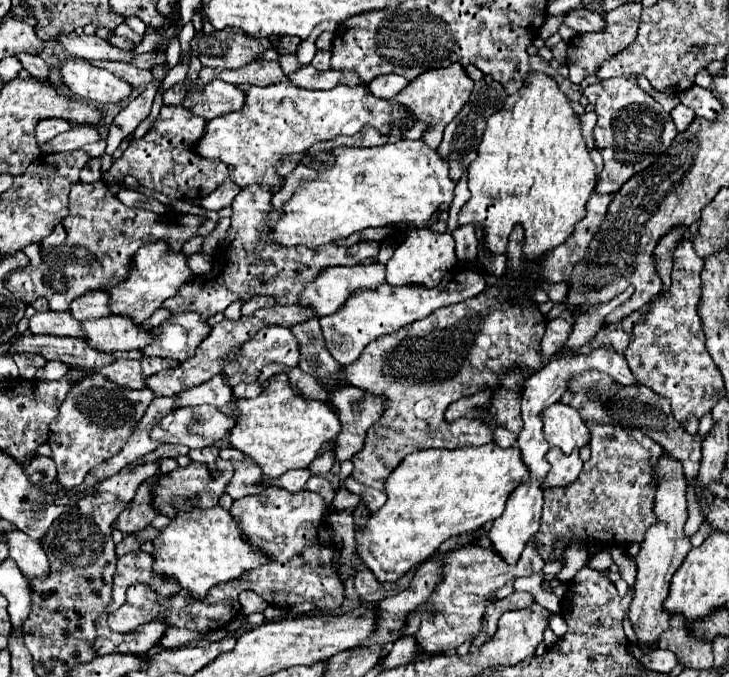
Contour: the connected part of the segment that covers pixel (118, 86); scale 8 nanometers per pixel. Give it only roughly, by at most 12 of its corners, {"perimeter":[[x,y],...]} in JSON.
{"perimeter":[[66,60],[62,82],[82,100],[116,104],[132,86],[84,60]]}

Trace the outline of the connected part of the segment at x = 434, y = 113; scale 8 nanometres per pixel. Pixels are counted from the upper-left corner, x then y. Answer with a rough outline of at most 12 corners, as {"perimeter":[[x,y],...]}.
{"perimeter":[[462,64],[426,70],[396,94],[438,148],[446,124],[470,98]]}

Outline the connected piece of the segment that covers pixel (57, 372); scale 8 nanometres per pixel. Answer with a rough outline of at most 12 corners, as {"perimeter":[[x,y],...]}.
{"perimeter":[[48,362],[36,370],[36,380],[54,382],[66,374],[62,362]]}

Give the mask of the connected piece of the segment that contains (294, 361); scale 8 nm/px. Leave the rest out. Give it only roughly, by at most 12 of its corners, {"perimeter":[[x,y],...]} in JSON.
{"perimeter":[[290,328],[258,330],[224,366],[226,382],[260,372],[266,364],[298,366]]}

